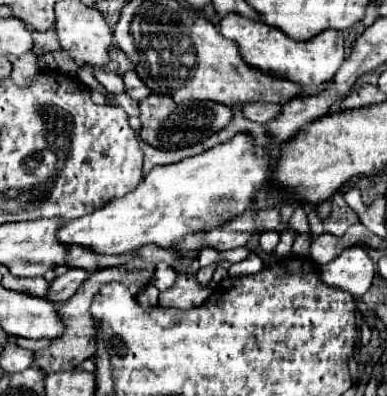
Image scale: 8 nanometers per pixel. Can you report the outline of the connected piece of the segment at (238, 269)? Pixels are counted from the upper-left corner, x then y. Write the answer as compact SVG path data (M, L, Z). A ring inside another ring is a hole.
M250 253L244 261L232 264L228 270L228 274L230 277L250 275L250 273L258 273L258 271L262 271L262 267L264 267L264 263L262 263L260 255Z

